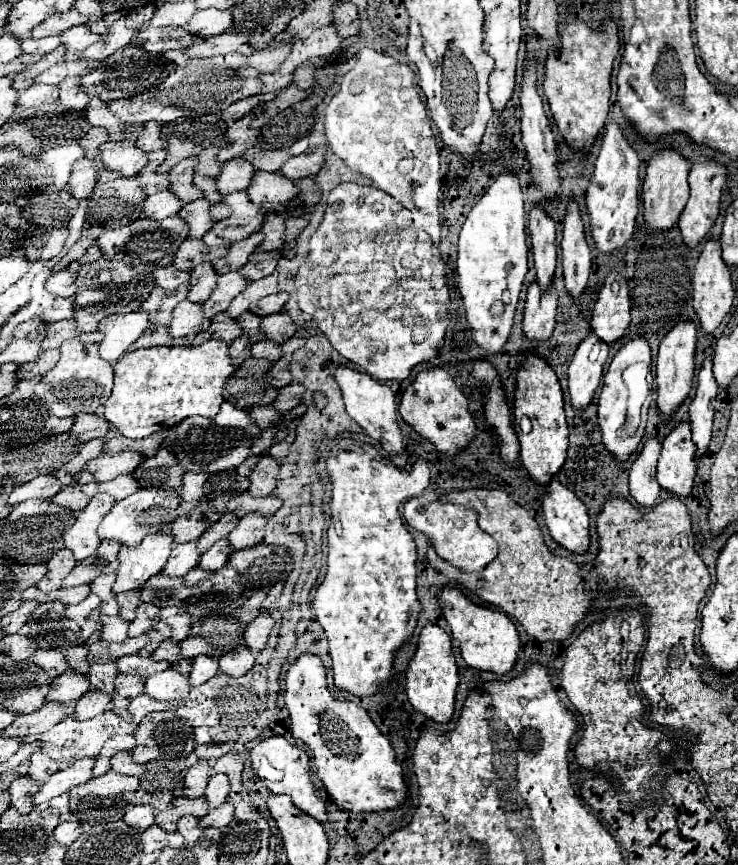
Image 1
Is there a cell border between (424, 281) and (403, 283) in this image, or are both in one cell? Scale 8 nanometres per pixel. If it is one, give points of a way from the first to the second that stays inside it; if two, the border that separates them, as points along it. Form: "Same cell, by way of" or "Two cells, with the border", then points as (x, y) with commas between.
Same cell, by way of (415, 285)

